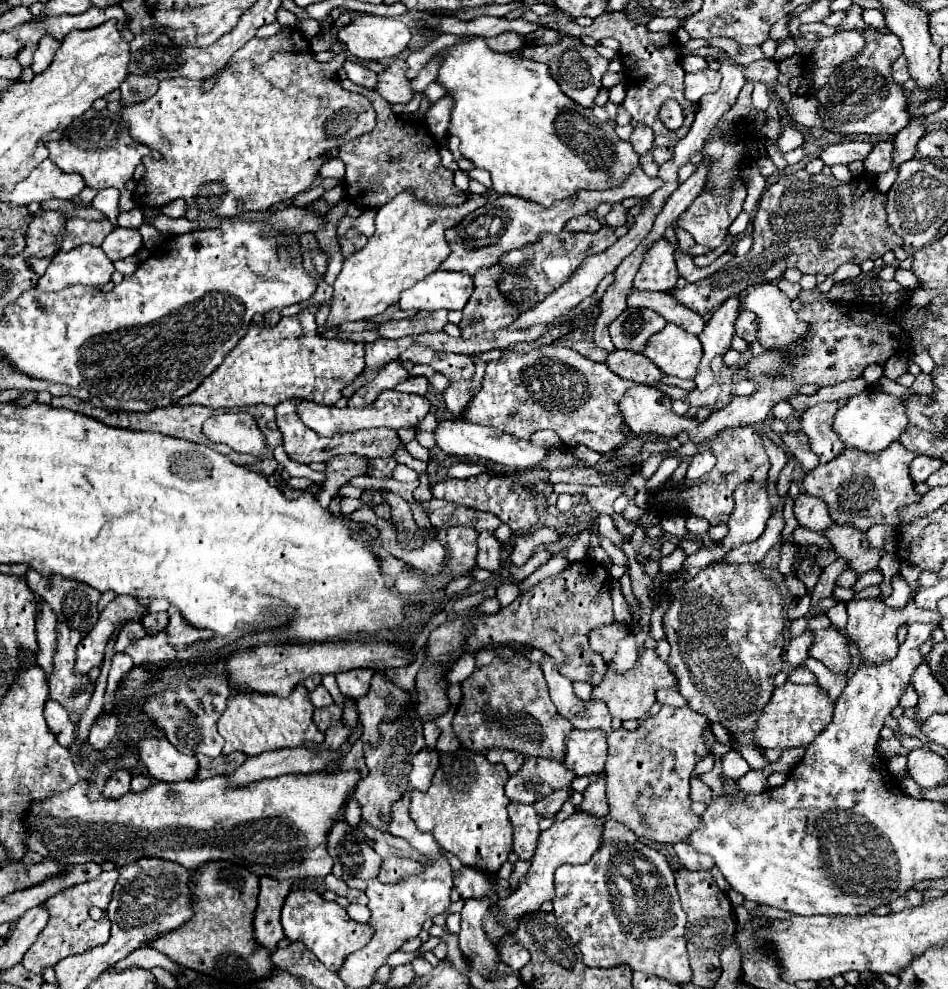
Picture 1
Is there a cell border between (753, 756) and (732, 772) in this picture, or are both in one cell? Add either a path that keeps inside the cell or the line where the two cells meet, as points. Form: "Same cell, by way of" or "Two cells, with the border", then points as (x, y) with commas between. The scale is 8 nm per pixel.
Two cells, with the border (732, 749), (741, 751), (743, 757), (746, 759), (746, 762), (748, 762), (751, 769)

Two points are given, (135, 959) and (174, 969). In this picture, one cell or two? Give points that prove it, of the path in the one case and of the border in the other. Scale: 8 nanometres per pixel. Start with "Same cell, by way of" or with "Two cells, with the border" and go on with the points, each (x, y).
Same cell, by way of (152, 959)

